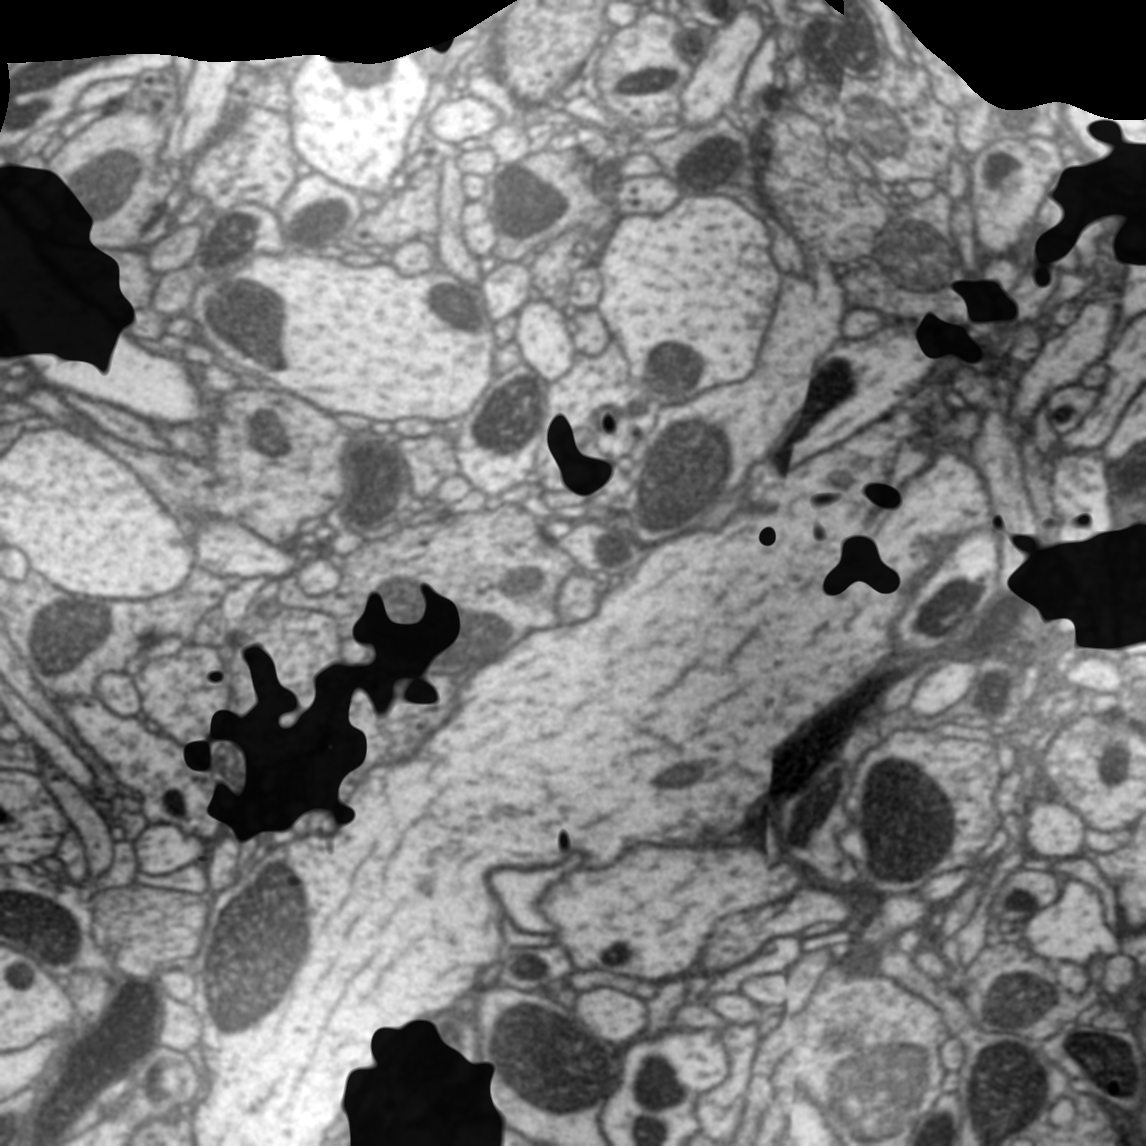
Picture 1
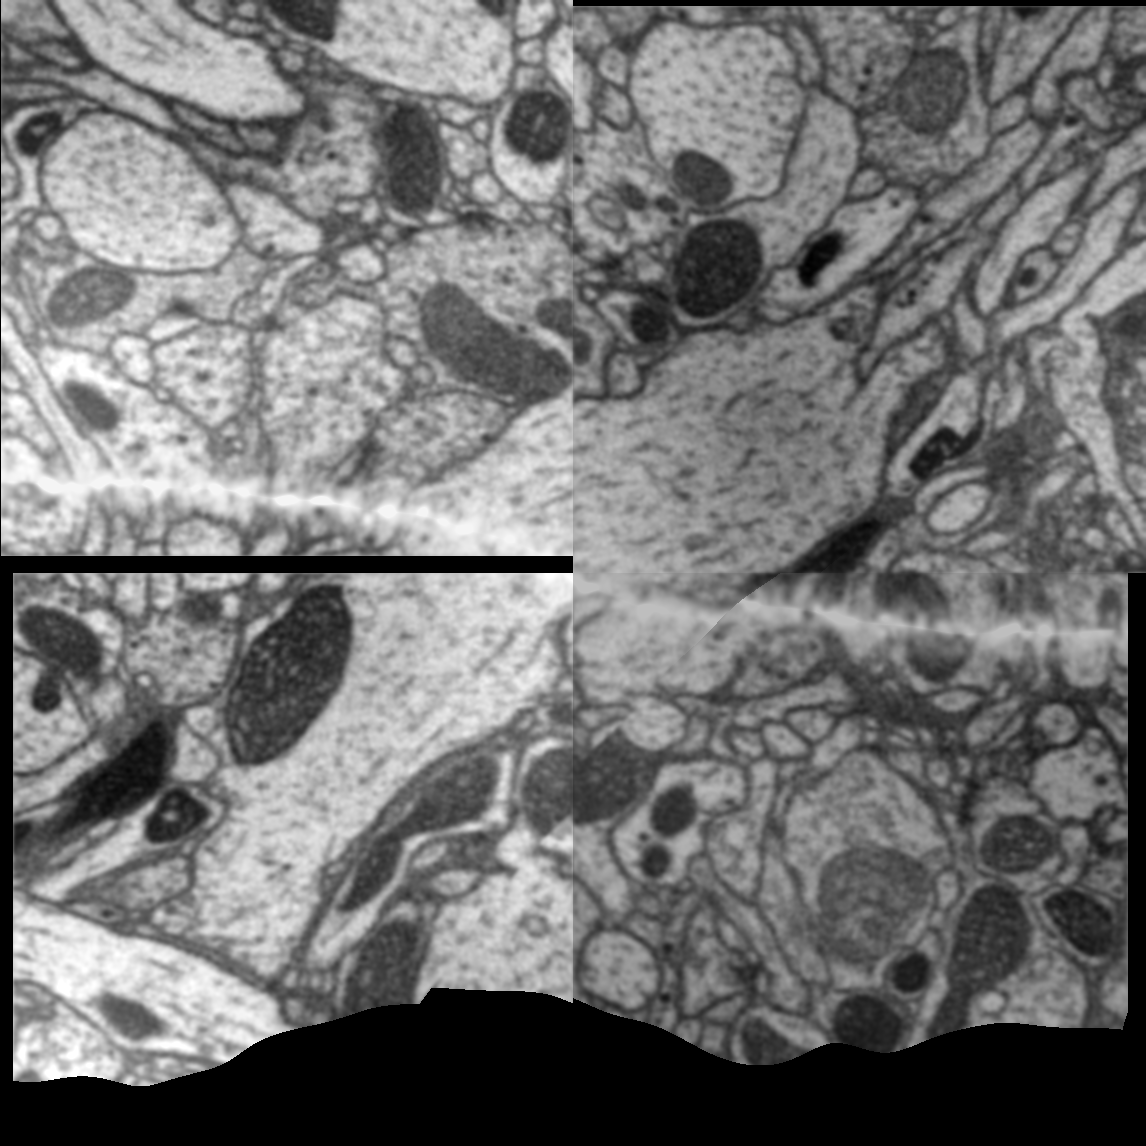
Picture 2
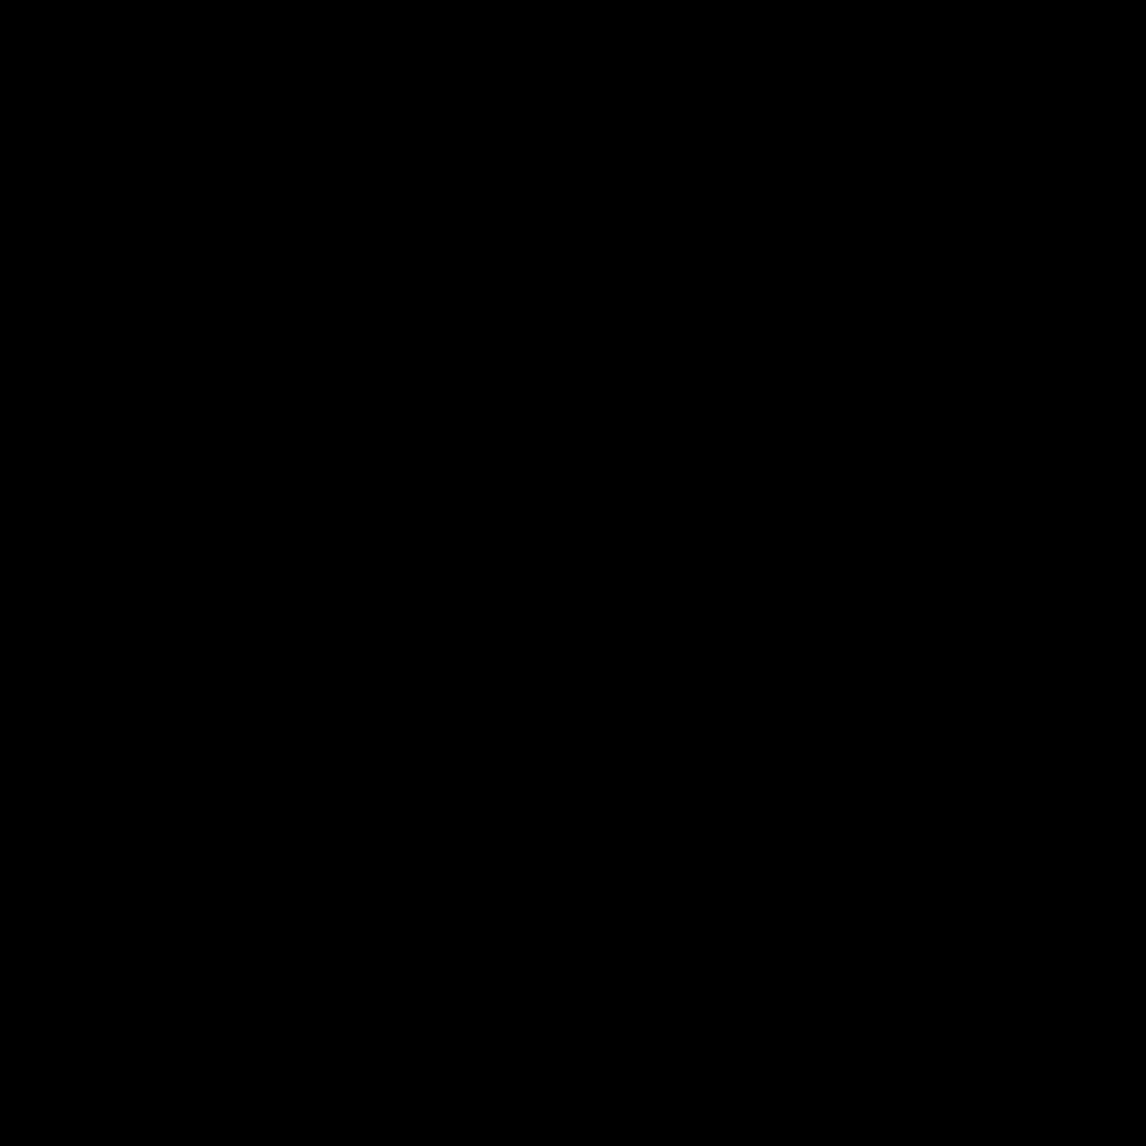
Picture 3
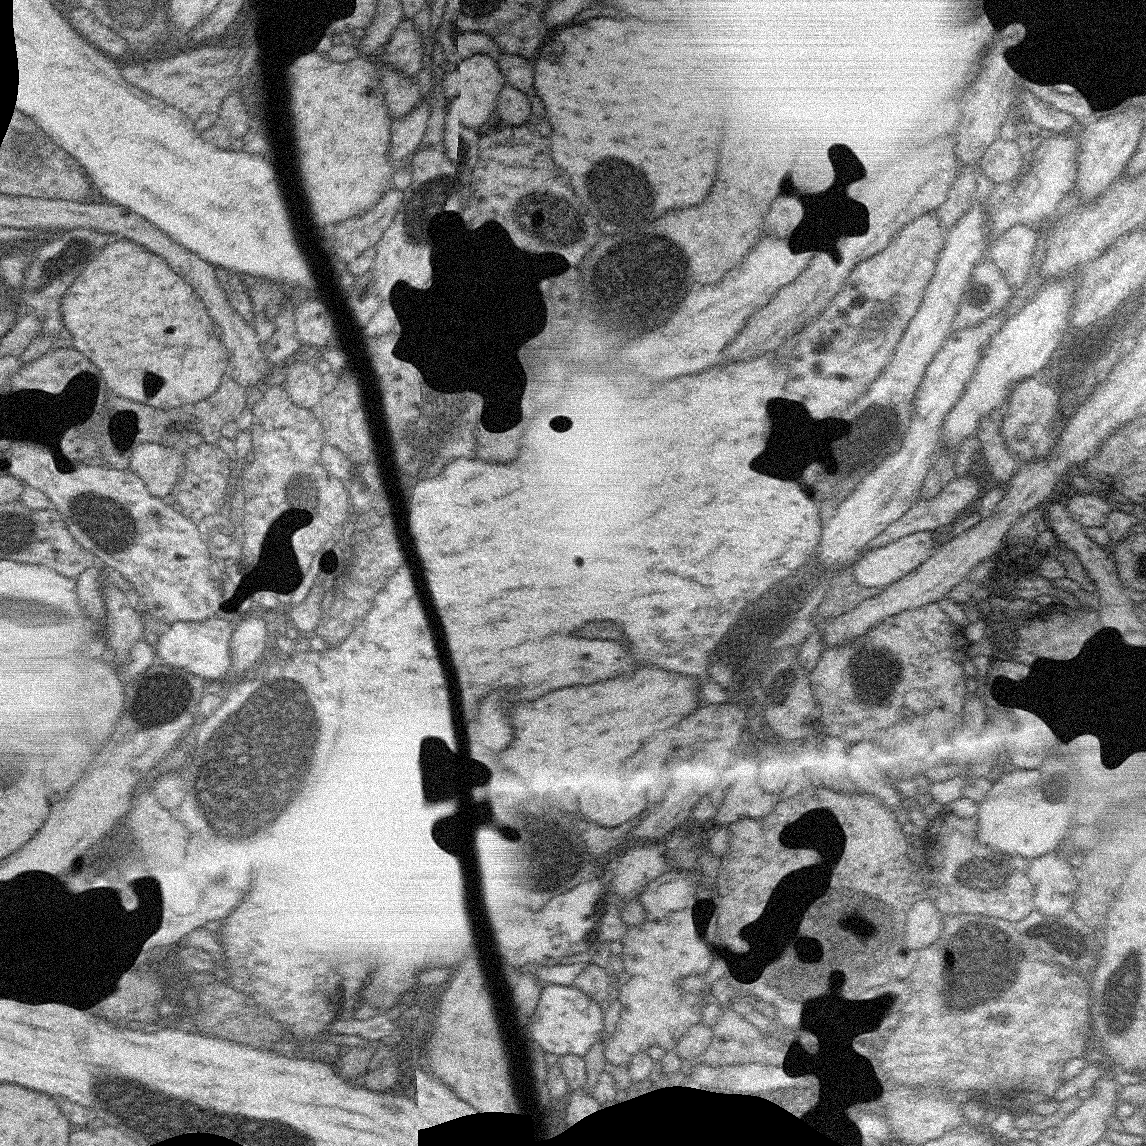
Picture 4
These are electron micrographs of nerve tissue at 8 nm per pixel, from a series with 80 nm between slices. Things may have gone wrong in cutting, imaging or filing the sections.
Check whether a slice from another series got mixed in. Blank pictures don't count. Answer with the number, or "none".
none

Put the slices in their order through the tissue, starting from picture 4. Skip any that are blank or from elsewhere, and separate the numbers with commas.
4, 2, 1

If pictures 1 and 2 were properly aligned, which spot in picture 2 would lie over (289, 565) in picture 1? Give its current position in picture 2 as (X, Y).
(335, 249)

